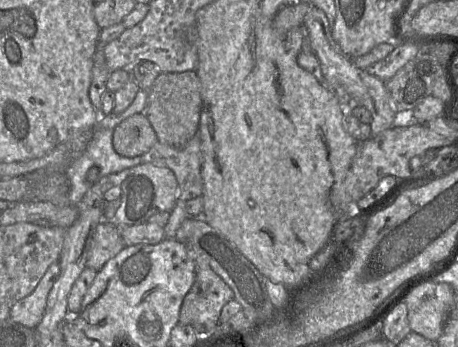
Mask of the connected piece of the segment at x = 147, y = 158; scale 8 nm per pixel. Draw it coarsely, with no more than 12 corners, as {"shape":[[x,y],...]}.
{"shape":[[201,141],[181,148],[157,142],[142,163],[167,167],[176,204],[202,196]]}

